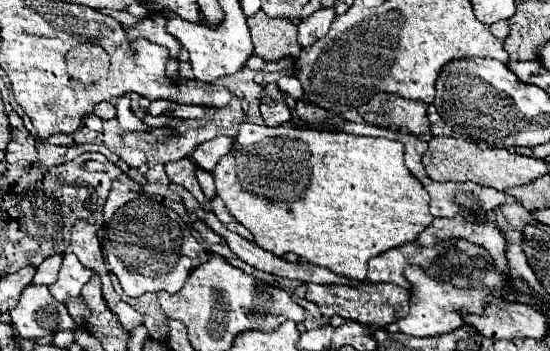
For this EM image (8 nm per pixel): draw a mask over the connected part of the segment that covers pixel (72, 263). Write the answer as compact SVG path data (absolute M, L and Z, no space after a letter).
M66 252L62 266L60 266L60 272L58 272L58 280L56 280L56 284L50 286L50 292L60 302L64 302L66 298L76 298L76 296L80 296L82 286L92 276L94 276L94 272L90 268L82 266L74 254Z

